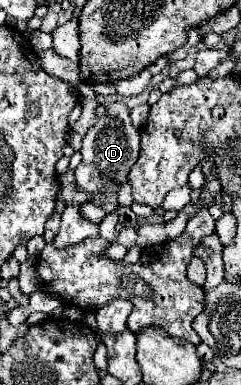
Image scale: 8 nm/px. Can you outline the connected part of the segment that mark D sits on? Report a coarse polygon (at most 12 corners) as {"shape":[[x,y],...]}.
{"shape":[[123,101],[87,131],[77,185],[115,211],[139,157]]}

